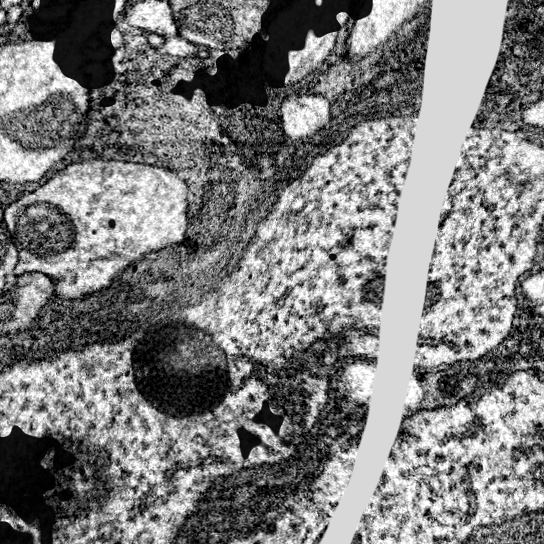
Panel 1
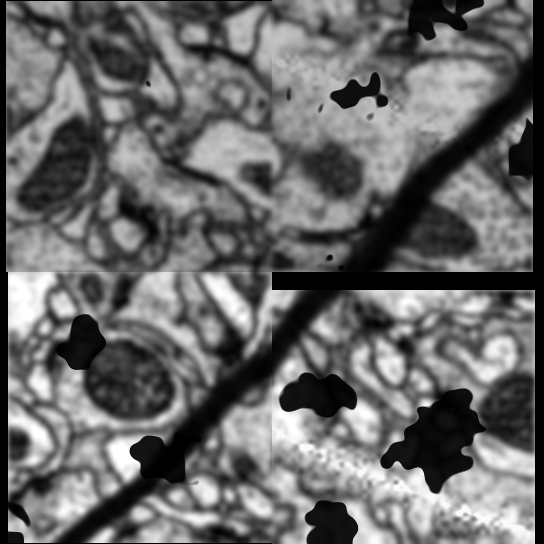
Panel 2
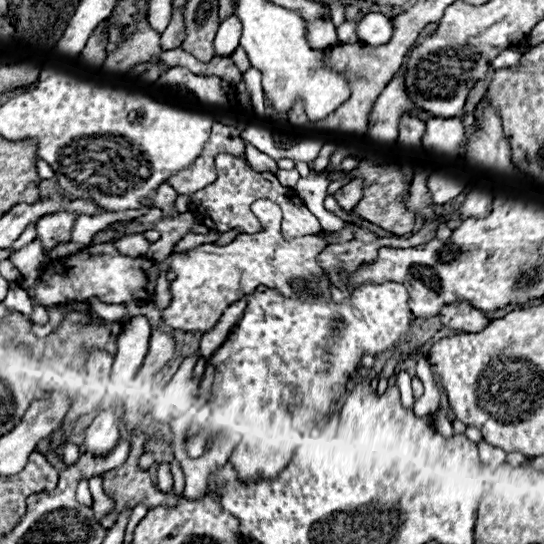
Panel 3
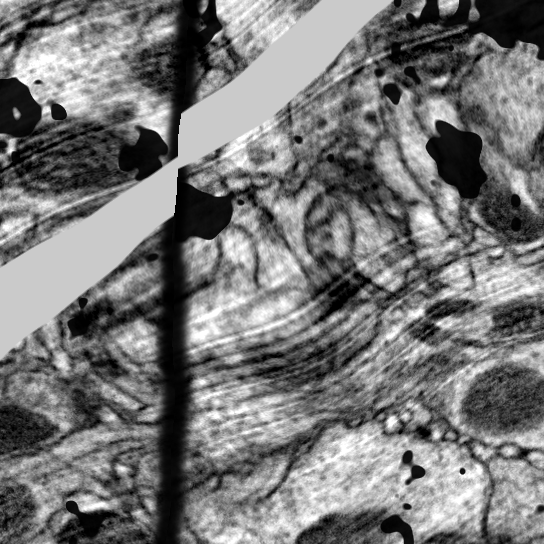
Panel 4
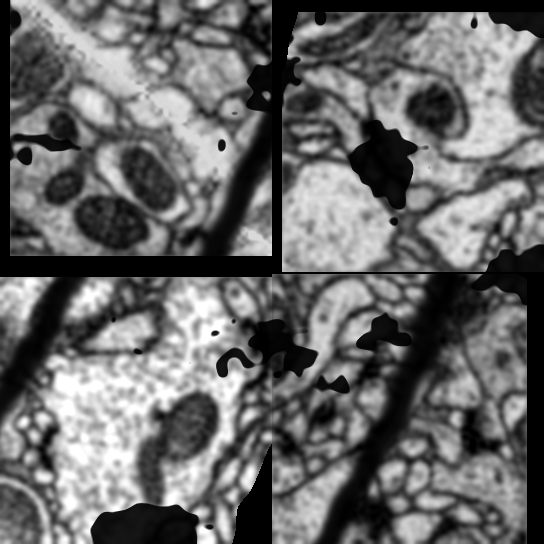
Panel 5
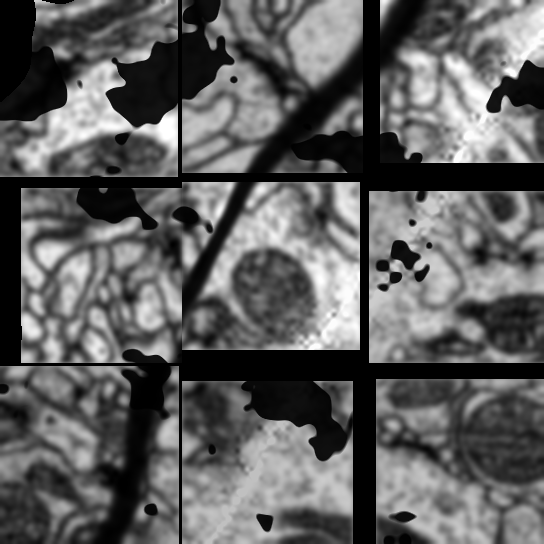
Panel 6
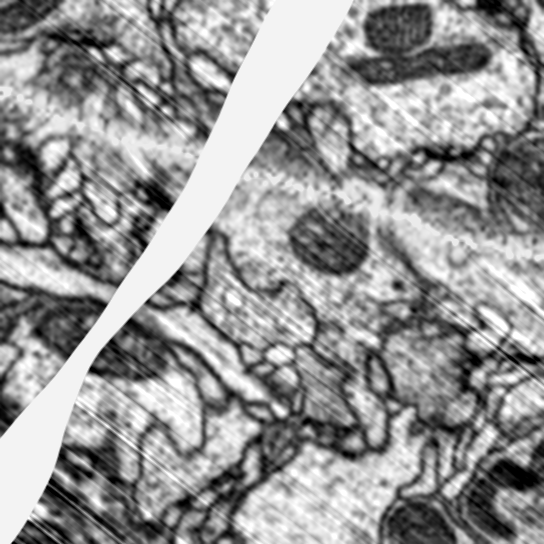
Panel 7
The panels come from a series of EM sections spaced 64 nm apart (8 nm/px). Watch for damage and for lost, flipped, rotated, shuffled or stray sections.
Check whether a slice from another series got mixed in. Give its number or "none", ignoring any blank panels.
1

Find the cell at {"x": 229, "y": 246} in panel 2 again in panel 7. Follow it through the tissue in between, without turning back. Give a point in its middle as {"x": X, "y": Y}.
{"x": 378, "y": 382}

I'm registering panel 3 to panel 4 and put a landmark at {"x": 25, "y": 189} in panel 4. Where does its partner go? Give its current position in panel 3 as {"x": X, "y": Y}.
{"x": 64, "y": 195}

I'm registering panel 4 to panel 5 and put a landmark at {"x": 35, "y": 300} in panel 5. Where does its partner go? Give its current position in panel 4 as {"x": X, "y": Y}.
{"x": 292, "y": 333}

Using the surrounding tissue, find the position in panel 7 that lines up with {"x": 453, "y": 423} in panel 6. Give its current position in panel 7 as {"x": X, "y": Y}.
{"x": 486, "y": 188}

